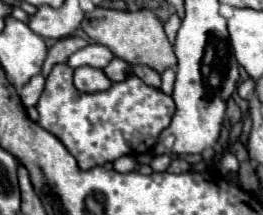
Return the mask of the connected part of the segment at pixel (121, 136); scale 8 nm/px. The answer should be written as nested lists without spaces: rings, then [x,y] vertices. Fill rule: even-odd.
[[[69,64],[53,66],[35,108],[39,112],[39,126],[63,142],[81,170],[91,170],[95,166],[115,162],[121,156],[151,150],[175,112],[171,96],[145,86],[133,74],[125,82],[113,84],[107,92],[79,92],[73,86],[73,70]]]

